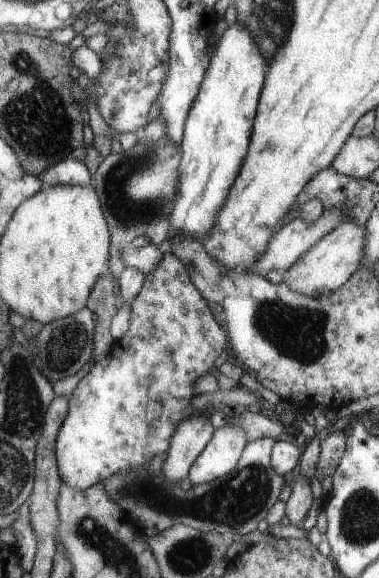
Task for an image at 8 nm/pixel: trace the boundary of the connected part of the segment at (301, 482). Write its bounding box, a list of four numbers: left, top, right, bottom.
[284,473,312,528]

